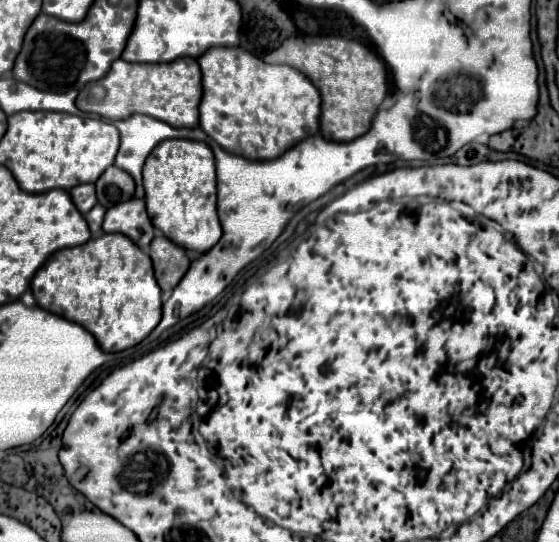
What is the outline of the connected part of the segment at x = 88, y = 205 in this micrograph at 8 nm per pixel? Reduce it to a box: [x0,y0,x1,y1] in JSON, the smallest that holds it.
[70,184,96,214]

